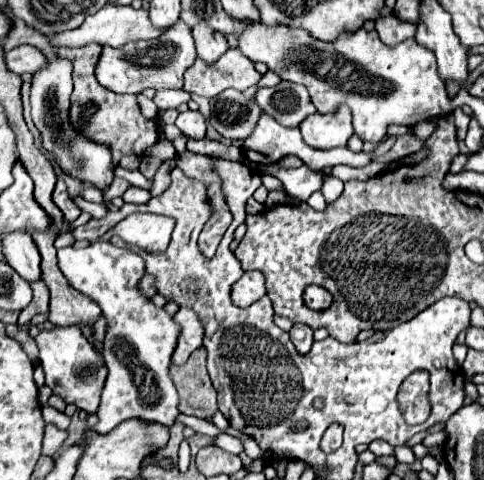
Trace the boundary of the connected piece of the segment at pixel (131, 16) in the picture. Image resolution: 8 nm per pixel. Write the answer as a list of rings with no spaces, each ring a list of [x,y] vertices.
[[[107,4],[103,6],[103,10],[99,10],[97,14],[93,14],[91,18],[85,18],[83,26],[75,28],[75,30],[67,30],[55,36],[53,46],[85,46],[91,42],[97,44],[107,44],[107,46],[123,46],[125,42],[131,40],[151,40],[151,38],[159,38],[167,28],[159,30],[157,26],[151,24],[147,10],[135,10],[131,6],[115,6],[115,4]]]

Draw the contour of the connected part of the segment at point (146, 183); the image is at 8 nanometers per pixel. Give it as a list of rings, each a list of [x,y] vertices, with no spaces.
[[[119,166],[119,168],[115,170],[115,176],[125,178],[127,182],[131,182],[132,186],[141,187],[147,190],[150,190],[153,185],[153,181],[146,179],[138,169],[128,170]]]

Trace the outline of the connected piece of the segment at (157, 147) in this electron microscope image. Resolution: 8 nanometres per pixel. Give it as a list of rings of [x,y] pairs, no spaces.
[[[167,139],[162,142],[157,142],[150,147],[146,156],[149,156],[149,153],[151,157],[158,158],[161,161],[173,159],[177,155],[172,142]]]

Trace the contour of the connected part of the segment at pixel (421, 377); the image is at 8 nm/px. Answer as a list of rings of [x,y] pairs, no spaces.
[[[415,372],[401,384],[399,408],[407,424],[421,424],[429,418],[429,374]]]

